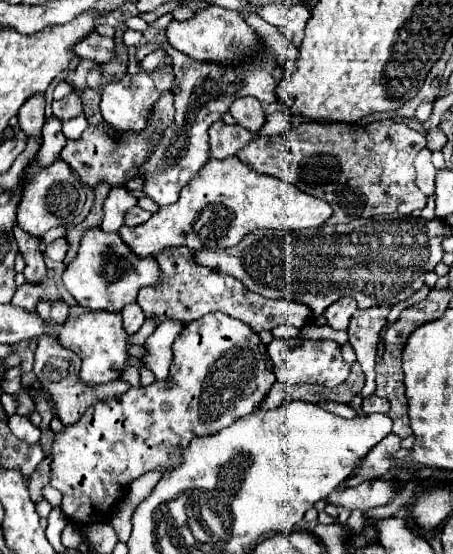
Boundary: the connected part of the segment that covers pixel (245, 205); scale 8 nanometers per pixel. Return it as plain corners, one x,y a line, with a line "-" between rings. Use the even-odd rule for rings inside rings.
236,156
216,160
212,158
184,190
180,190
178,202
160,206
152,218
140,226
118,230
124,244
140,258
158,256
166,248
188,246
192,250
224,250
236,246
246,234
262,228
276,230
302,230
322,226
332,216
328,202
308,196
298,188
286,184
280,178
256,174
248,170
-
224,204
230,212
224,212

